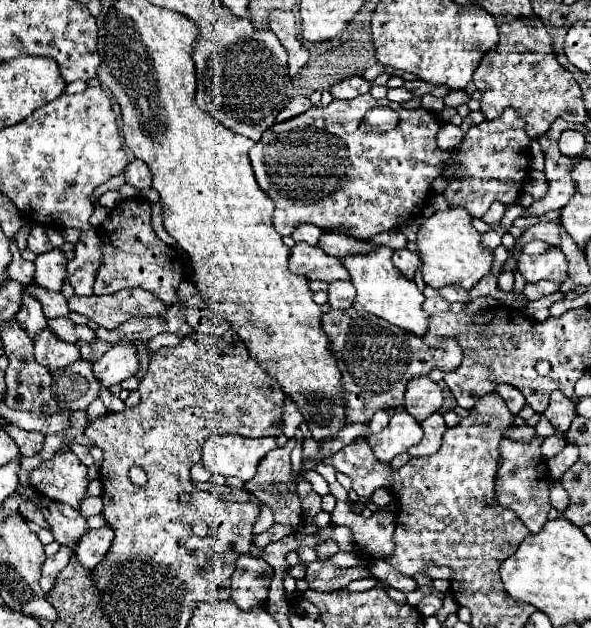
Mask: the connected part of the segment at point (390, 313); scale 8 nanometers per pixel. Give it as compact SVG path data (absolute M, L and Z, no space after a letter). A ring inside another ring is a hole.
M378 247L370 255L356 255L356 257L342 259L342 263L348 269L352 283L356 287L356 299L354 299L352 307L356 311L366 311L380 319L386 319L388 323L398 325L398 327L414 333L416 337L424 337L424 333L428 329L428 319L430 319L430 315L422 309L424 295L412 279L402 277L402 273L398 273L398 267L392 265L390 257L392 257L390 247Z

